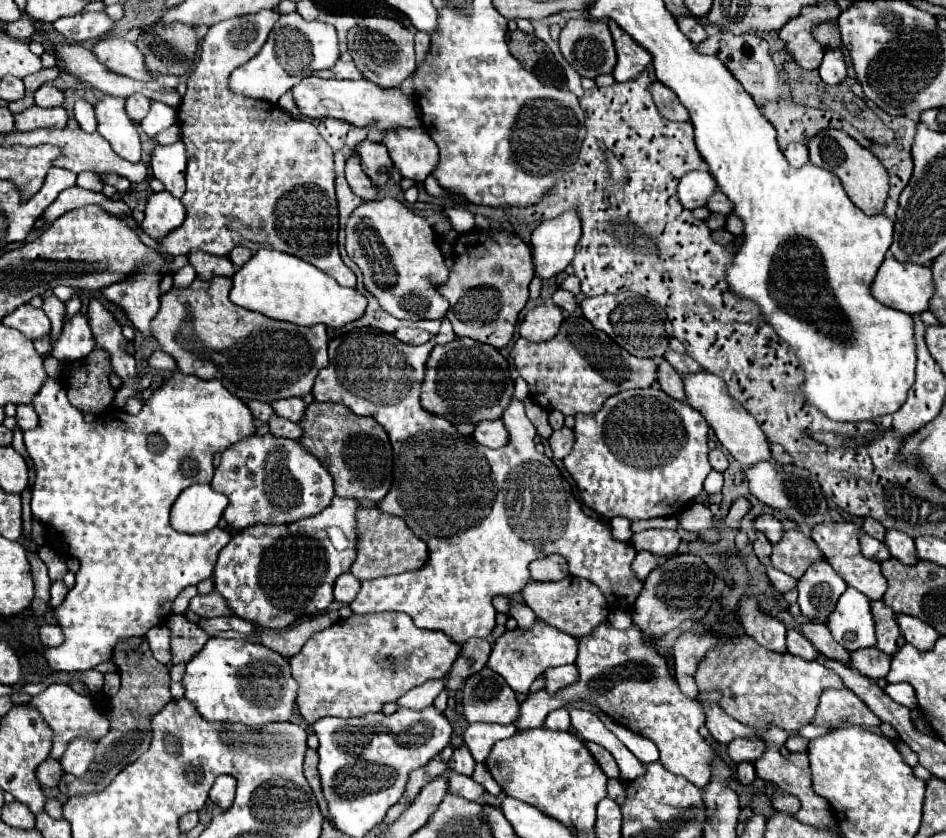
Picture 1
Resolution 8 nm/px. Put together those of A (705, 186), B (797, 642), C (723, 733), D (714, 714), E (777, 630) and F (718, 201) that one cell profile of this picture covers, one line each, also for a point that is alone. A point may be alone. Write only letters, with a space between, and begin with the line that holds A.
A
B
C D
E
F

